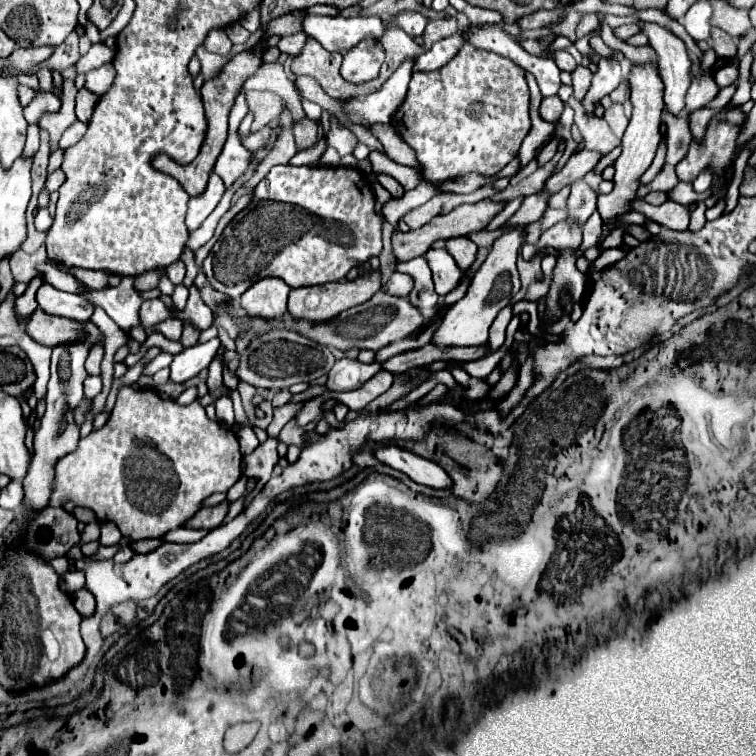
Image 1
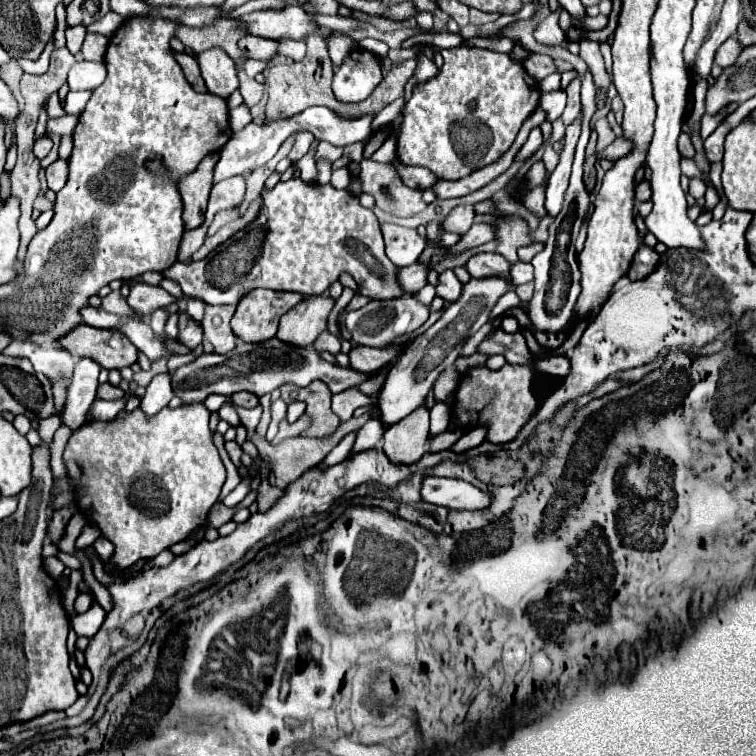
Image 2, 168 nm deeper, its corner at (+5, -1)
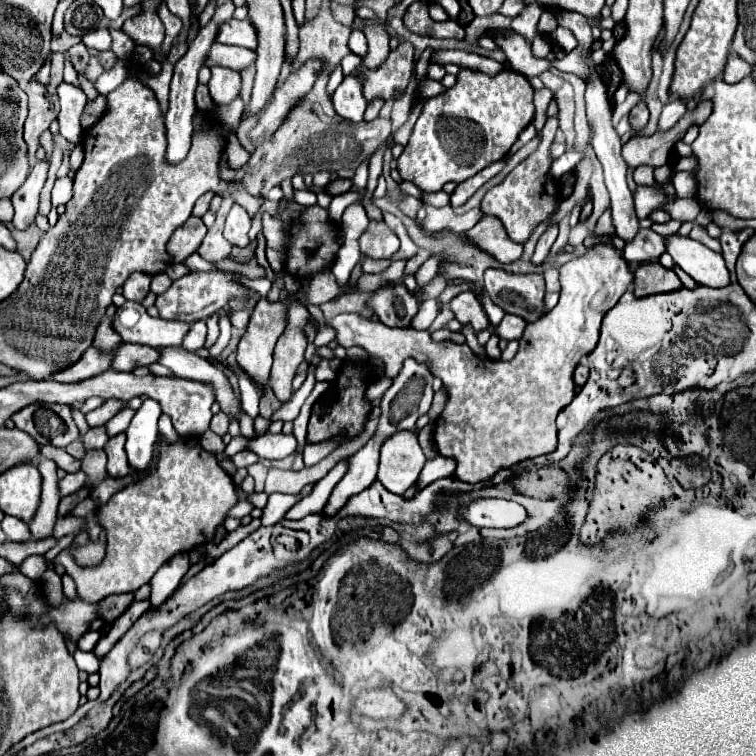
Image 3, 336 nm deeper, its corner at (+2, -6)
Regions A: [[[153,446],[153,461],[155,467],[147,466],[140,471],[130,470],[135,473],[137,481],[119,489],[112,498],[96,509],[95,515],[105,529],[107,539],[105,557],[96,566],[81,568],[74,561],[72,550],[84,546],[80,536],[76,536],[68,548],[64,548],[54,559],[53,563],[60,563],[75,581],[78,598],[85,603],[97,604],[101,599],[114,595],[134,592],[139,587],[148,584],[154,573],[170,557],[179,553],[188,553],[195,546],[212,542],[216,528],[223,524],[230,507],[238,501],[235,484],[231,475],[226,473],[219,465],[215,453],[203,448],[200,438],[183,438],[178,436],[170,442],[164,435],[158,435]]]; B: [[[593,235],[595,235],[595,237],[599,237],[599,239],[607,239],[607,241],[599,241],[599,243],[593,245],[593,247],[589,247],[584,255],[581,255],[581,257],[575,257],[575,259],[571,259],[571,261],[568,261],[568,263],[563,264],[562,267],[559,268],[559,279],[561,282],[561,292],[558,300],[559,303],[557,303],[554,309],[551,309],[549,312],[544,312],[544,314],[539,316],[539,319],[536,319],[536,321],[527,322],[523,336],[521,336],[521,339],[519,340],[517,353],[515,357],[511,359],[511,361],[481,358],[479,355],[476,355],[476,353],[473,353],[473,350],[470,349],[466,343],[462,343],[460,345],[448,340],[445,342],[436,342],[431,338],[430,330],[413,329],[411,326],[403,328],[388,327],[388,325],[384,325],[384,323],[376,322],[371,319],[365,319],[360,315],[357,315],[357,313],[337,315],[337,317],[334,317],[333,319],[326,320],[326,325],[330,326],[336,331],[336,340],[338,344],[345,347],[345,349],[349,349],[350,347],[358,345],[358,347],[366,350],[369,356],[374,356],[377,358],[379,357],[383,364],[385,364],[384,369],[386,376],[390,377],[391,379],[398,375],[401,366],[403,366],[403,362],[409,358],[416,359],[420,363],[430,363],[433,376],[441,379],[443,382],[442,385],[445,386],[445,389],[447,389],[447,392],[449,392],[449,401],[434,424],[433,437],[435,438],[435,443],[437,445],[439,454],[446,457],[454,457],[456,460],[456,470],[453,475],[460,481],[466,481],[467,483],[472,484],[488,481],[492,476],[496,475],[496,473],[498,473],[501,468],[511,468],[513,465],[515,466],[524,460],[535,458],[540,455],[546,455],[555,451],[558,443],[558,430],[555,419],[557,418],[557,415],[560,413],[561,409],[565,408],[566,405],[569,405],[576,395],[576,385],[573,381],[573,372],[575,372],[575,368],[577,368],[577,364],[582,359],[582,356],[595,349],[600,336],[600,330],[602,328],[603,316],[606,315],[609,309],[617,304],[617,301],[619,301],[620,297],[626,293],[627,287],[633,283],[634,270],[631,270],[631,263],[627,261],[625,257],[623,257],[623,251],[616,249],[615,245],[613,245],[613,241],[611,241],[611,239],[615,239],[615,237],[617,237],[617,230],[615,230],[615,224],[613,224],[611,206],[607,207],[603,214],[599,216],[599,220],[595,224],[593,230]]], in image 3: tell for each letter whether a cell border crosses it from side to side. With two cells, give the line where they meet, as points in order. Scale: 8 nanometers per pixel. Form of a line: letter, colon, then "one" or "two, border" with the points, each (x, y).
A: one
B: one

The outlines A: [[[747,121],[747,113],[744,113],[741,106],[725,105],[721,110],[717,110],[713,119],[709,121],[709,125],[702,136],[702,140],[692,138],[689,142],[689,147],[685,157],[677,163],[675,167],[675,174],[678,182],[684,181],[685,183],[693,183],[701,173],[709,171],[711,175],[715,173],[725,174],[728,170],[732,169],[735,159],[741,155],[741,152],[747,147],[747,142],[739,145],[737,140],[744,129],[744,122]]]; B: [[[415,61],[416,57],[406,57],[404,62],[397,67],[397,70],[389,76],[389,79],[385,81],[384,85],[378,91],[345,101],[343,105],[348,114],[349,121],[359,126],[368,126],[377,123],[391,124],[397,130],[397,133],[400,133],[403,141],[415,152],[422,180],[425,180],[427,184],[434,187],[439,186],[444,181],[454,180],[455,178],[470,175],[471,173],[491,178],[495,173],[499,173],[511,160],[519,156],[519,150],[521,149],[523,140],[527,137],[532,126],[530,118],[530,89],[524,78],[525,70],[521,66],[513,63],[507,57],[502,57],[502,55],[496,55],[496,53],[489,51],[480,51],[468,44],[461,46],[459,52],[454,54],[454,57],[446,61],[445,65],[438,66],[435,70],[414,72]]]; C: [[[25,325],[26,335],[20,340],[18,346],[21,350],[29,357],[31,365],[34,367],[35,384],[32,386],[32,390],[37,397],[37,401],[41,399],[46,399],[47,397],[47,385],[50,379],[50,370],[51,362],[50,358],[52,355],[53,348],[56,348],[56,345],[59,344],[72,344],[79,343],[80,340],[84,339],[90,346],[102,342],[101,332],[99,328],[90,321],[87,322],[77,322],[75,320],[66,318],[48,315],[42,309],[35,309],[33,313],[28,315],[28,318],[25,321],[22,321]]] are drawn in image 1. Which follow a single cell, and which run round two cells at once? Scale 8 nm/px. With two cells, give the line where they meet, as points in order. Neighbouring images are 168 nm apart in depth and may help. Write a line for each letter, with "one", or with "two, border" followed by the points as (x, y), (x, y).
A: one
B: two, border (414, 72), (409, 77), (405, 96), (392, 115), (390, 123)
C: two, border (27, 334), (38, 343), (46, 344), (52, 348)

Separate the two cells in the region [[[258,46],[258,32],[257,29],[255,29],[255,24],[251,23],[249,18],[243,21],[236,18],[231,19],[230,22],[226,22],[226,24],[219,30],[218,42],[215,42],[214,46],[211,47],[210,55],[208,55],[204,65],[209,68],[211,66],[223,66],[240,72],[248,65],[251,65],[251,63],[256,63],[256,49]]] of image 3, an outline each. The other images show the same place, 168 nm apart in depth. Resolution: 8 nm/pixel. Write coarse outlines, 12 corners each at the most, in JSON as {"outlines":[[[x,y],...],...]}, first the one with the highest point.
{"outlines":[[[249,18],[219,30],[218,42],[256,50],[258,32]],[[215,42],[204,65],[240,72],[257,50]]]}

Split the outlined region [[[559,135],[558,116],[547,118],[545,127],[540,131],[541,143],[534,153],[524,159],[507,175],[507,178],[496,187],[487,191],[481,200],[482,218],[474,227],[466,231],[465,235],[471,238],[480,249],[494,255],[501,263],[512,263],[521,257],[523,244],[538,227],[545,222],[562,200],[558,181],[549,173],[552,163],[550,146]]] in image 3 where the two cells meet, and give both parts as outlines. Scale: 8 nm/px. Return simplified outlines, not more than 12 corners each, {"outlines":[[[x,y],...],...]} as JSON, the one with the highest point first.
{"outlines":[[[558,116],[539,148],[481,200],[525,244],[562,200],[549,173]],[[482,216],[465,235],[504,264],[523,244],[510,241],[501,219]]]}

